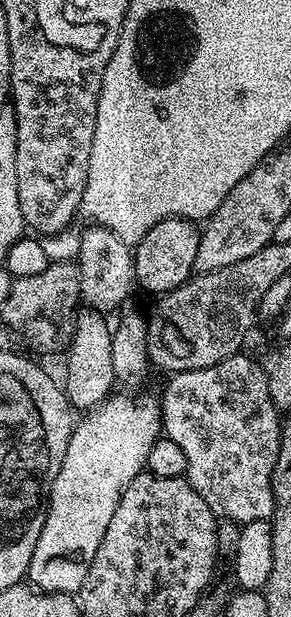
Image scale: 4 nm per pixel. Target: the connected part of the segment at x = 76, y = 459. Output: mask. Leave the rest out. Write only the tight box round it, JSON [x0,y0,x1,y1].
[27,394,162,594]

